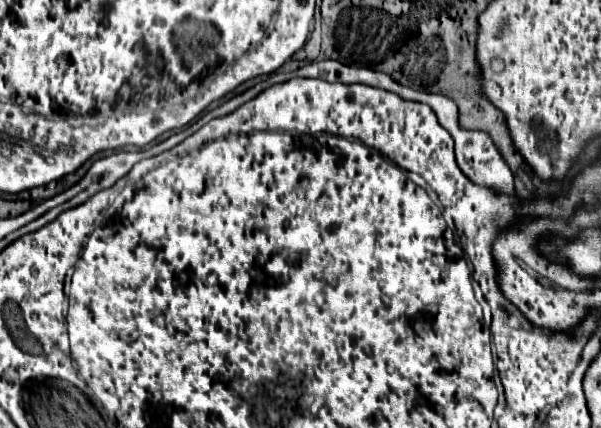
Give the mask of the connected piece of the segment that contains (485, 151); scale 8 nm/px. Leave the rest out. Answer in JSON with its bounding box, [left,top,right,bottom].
[452,129,514,193]

